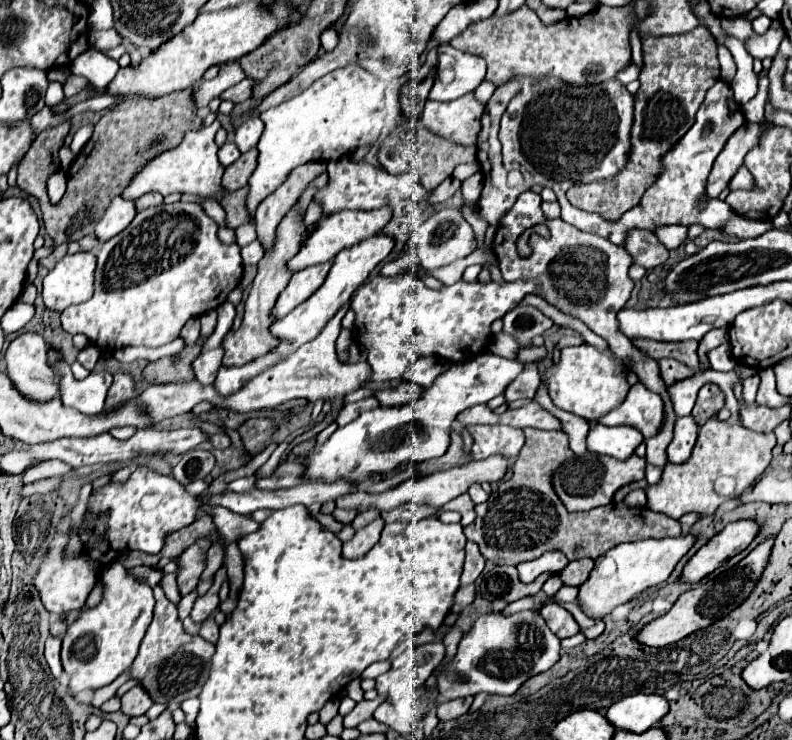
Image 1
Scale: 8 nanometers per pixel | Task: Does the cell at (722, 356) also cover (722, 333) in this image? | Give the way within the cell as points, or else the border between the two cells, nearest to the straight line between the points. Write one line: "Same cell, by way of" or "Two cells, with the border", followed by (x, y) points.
Two cells, with the border (709, 365), (708, 352), (717, 348), (720, 344), (729, 343)

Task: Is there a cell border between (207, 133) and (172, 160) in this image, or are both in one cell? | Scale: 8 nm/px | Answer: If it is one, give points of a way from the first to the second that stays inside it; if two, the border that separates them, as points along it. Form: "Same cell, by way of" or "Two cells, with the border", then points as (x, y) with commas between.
Same cell, by way of (192, 153)

